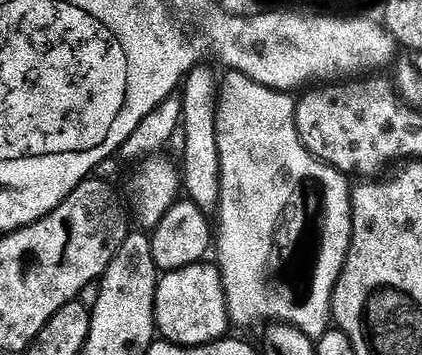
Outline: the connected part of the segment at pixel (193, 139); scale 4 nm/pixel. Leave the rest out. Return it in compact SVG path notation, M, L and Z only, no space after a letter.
M204 66L193 67L182 84L182 135L184 133L182 191L194 205L198 205L204 216L212 217L220 209L220 154L216 144L216 105L220 98L222 83L218 75L216 79L215 73Z

